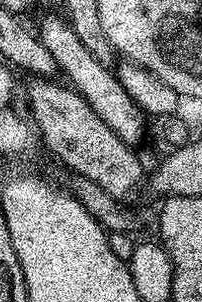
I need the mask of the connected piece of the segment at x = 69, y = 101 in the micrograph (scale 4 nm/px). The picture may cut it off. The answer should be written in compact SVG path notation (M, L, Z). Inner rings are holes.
M35 78L30 81L32 84L27 88L27 96L31 99L30 119L41 137L41 144L44 144L67 170L81 174L104 190L109 190L117 198L124 198L139 183L144 183L143 164L135 157L136 149L132 145L121 142L97 114L85 102L74 88L59 84L51 78Z

